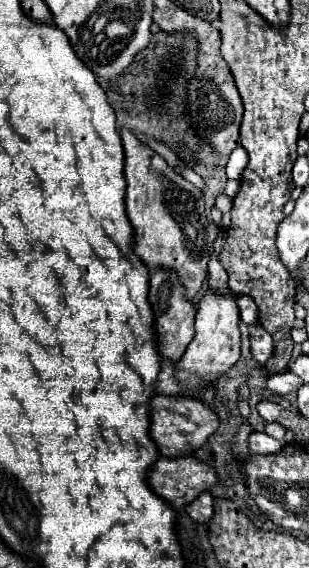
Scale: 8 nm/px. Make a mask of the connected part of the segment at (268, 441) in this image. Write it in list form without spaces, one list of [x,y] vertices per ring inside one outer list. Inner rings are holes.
[[[252,433],[250,435],[250,453],[256,455],[272,455],[272,453],[280,453],[282,443],[276,441],[274,437],[268,437],[266,433]]]

